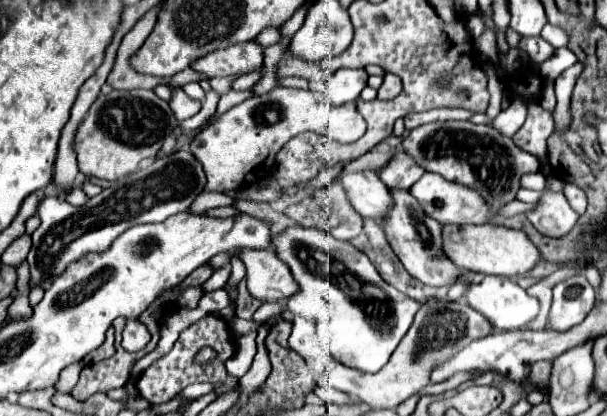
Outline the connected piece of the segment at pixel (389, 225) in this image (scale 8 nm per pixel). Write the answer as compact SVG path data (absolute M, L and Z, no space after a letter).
M390 191L394 199L394 207L384 219L384 231L388 237L388 243L392 245L394 253L402 261L404 269L414 277L420 279L424 285L430 287L452 287L458 283L458 279L466 273L458 269L442 251L442 225L436 223L436 219L428 217L418 201L408 191Z

